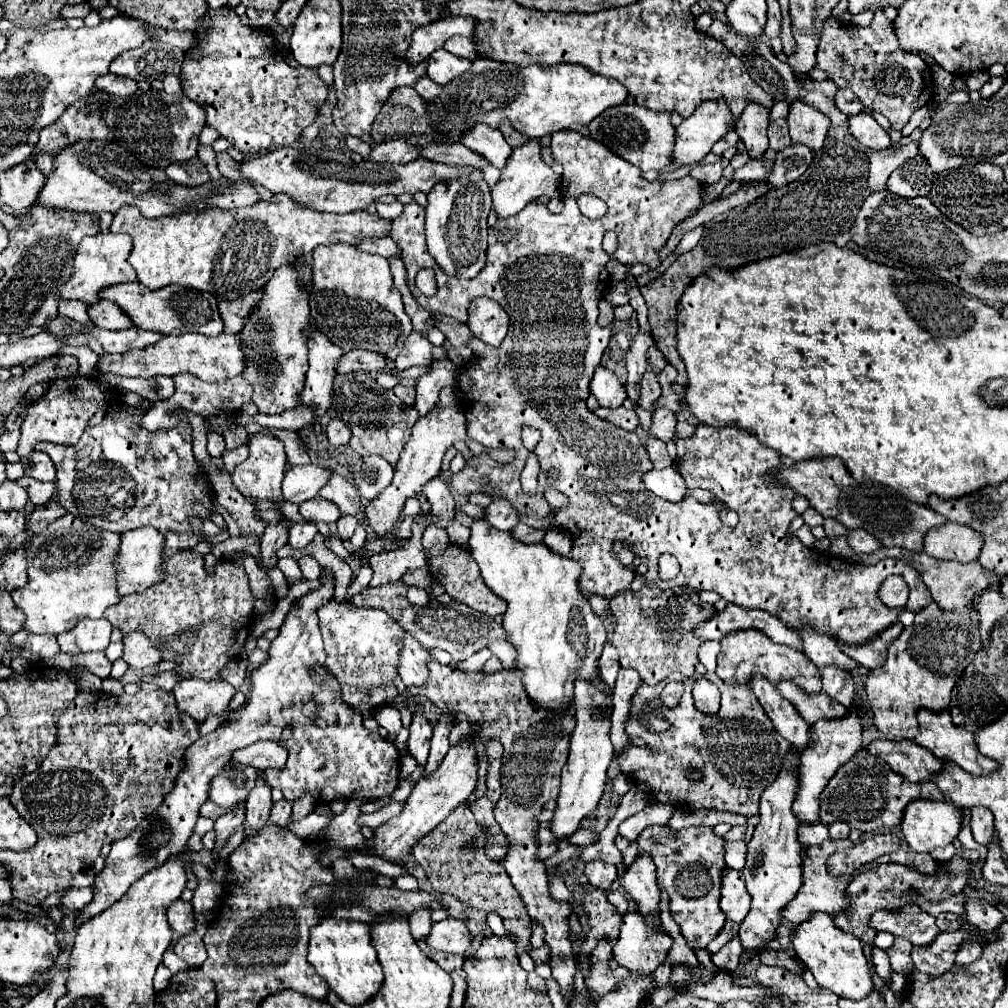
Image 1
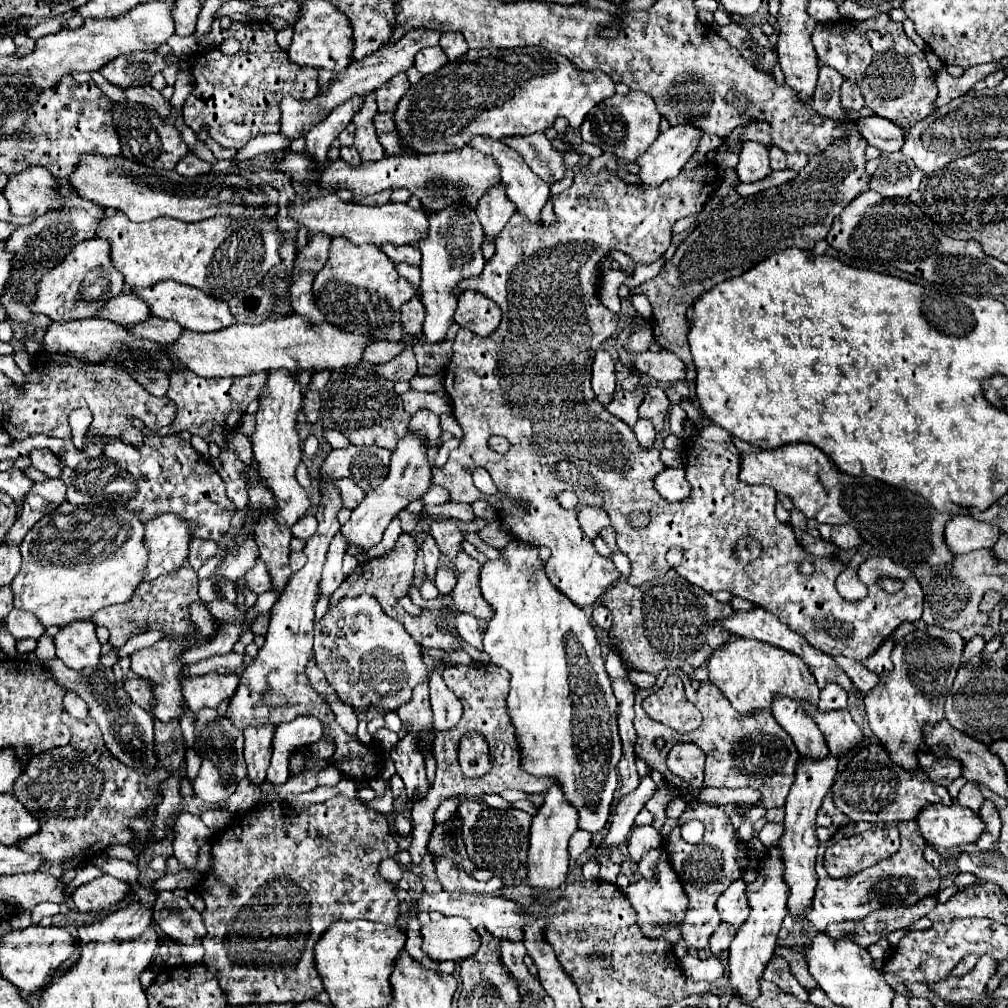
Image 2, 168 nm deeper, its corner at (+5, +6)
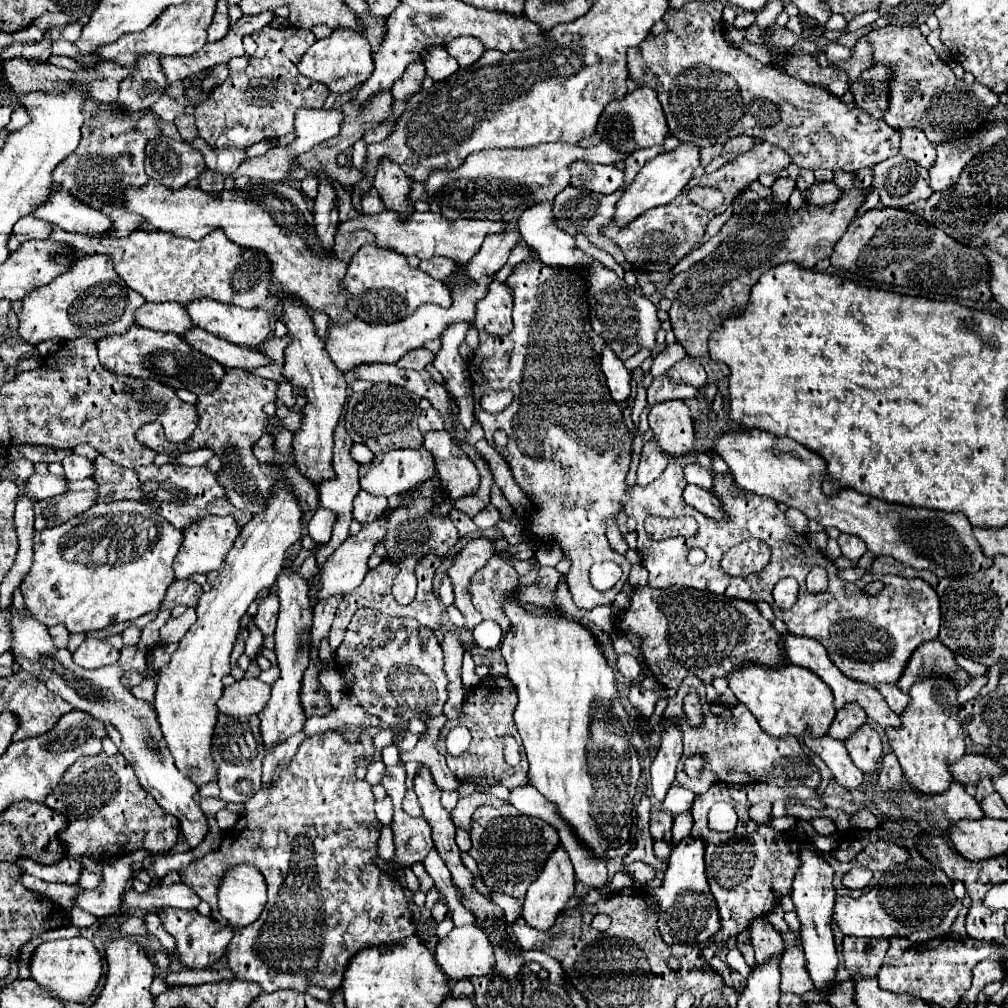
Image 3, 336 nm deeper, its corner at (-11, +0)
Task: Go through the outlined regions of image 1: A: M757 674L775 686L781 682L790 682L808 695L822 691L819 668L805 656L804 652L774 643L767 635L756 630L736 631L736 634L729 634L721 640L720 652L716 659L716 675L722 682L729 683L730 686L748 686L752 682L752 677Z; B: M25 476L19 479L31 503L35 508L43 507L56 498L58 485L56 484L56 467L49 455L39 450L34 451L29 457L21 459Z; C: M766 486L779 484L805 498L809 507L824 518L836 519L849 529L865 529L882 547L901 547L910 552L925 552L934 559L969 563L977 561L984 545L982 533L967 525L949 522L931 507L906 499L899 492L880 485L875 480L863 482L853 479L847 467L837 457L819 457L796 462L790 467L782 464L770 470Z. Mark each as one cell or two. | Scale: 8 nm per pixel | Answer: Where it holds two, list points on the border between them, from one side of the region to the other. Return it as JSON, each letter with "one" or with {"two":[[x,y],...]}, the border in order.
{"A":"one","B":{"two":[[25,476],[32,476],[36,480],[55,482]]},"C":{"two":[[950,522],[932,528],[923,537],[924,551]]}}

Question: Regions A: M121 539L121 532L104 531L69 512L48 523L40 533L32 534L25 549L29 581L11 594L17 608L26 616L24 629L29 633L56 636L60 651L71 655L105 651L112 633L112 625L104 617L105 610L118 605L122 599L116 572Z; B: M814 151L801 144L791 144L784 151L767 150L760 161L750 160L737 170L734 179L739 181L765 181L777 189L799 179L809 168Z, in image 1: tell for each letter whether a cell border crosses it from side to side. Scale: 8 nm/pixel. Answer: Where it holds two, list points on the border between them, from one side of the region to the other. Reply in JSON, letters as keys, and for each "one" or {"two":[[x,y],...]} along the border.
{"A":{"two":[[103,616],[99,618],[81,618],[70,628],[56,636]]},"B":{"two":[[777,152],[771,166],[765,180]]}}

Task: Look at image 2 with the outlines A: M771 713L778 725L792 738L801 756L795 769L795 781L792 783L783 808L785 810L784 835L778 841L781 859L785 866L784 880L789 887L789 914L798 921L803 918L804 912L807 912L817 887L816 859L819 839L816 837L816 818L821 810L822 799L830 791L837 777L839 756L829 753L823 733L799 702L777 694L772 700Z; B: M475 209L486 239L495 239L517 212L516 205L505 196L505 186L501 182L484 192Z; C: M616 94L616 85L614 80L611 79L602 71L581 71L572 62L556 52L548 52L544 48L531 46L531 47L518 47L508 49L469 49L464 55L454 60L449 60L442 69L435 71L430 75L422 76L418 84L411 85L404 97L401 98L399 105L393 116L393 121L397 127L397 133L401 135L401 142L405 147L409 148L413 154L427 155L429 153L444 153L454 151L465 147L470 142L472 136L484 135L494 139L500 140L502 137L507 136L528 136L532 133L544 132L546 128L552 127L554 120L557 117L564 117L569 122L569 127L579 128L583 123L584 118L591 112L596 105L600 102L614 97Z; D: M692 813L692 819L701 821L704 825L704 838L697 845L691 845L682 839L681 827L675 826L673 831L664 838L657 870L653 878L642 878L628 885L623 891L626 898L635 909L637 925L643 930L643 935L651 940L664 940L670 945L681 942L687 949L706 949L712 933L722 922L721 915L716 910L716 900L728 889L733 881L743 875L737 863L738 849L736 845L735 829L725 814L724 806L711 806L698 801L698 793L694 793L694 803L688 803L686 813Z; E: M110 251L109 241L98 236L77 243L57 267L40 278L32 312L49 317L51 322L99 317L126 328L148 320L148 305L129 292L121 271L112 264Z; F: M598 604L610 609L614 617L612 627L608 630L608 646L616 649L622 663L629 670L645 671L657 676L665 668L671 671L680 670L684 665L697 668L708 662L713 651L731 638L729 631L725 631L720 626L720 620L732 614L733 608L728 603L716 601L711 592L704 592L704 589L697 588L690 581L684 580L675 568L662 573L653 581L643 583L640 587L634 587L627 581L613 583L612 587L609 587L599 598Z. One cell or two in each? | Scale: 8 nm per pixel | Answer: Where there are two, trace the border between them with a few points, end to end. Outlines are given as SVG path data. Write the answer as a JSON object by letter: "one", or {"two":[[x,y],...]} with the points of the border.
{"A":{"two":[[829,753],[818,759],[808,756],[801,757]]},"B":"one","C":"one","D":{"two":[[662,850],[666,853],[687,899],[683,918],[678,924],[681,941]]},"E":{"two":[[126,289],[110,296],[96,312],[97,316]]},"F":"one"}

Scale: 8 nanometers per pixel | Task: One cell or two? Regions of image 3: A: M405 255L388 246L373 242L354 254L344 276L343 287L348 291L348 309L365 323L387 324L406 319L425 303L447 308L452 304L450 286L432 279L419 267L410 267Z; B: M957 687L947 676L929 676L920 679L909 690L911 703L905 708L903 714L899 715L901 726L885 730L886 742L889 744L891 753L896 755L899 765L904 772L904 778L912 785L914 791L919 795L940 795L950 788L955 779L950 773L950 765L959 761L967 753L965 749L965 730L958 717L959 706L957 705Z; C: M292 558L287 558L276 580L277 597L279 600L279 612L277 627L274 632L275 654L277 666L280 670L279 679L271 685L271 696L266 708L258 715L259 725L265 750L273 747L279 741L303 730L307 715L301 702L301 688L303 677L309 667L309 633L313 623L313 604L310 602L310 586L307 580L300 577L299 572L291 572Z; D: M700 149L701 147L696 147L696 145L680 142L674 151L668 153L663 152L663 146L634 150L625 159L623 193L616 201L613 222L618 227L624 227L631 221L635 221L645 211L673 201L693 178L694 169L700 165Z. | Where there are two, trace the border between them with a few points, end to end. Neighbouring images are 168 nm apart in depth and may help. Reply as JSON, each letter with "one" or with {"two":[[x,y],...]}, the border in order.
{"A":"one","B":"one","C":"one","D":{"two":[[662,152],[660,151],[648,160],[624,187]]}}

